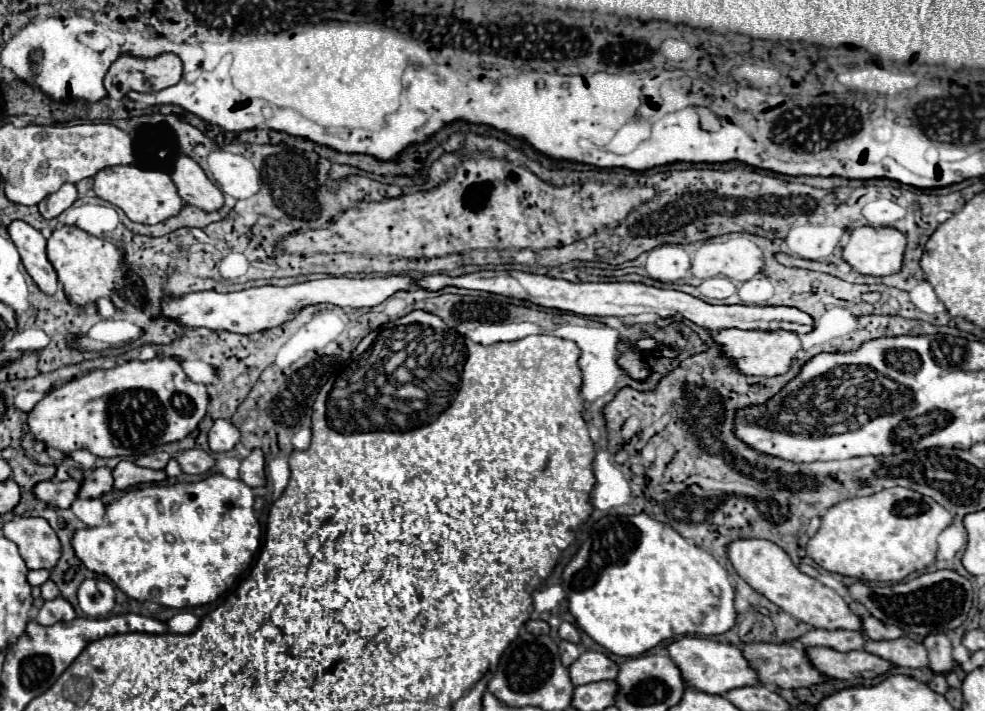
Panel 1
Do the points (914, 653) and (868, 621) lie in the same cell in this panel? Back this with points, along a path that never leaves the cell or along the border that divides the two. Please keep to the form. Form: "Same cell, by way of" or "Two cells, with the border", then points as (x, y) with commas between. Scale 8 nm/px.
Two cells, with the border (868, 639), (883, 641), (896, 640), (907, 636)

